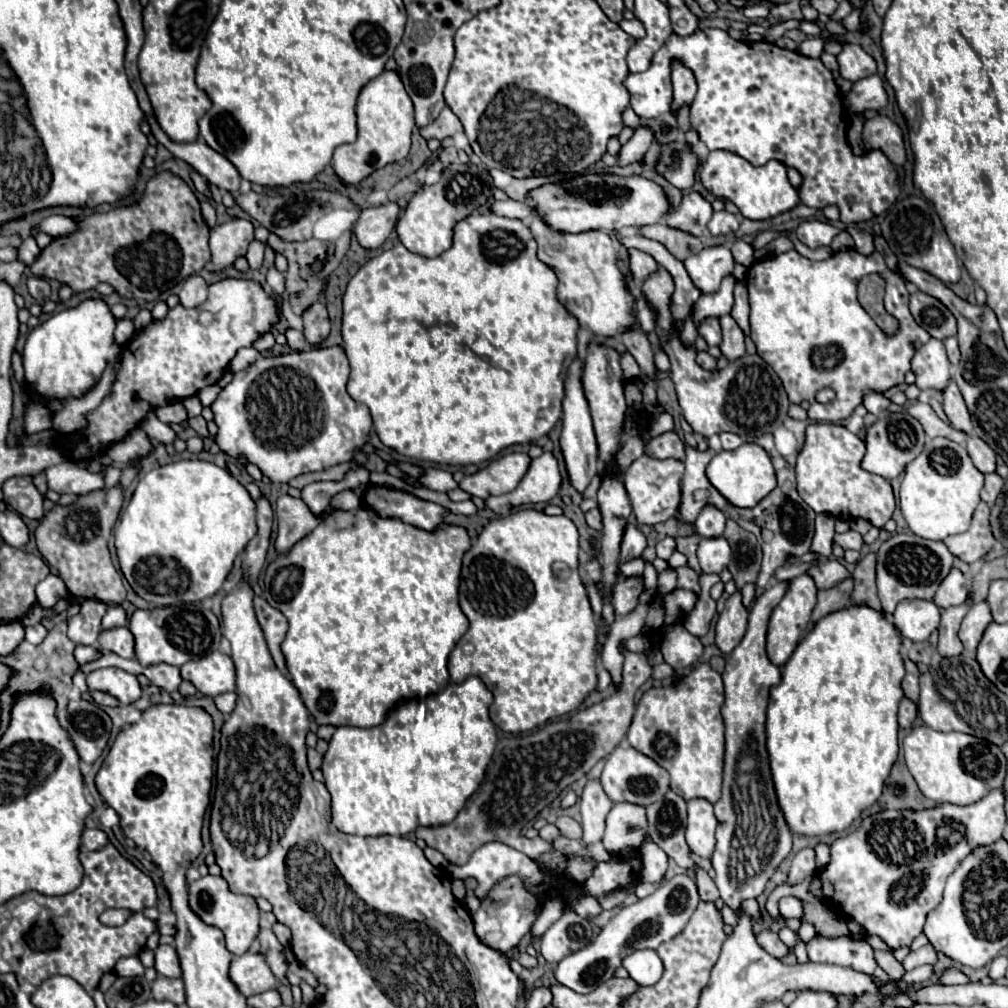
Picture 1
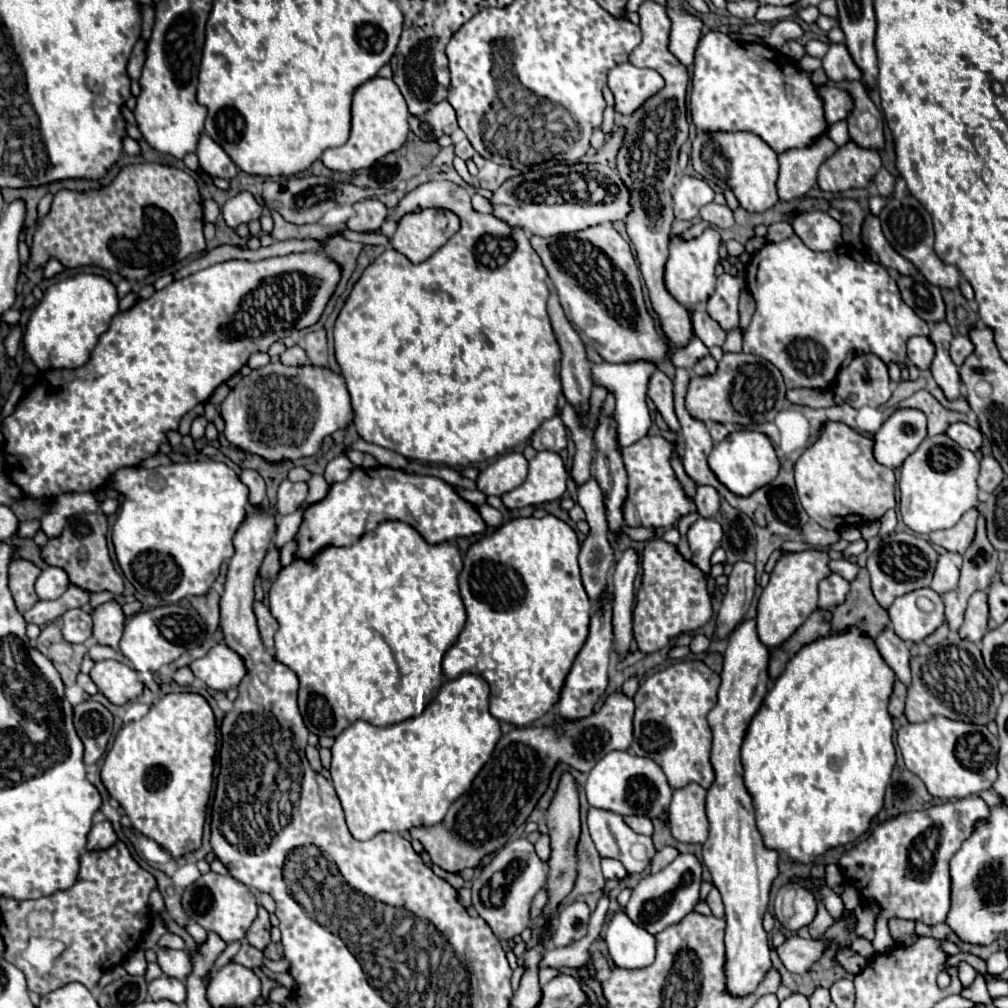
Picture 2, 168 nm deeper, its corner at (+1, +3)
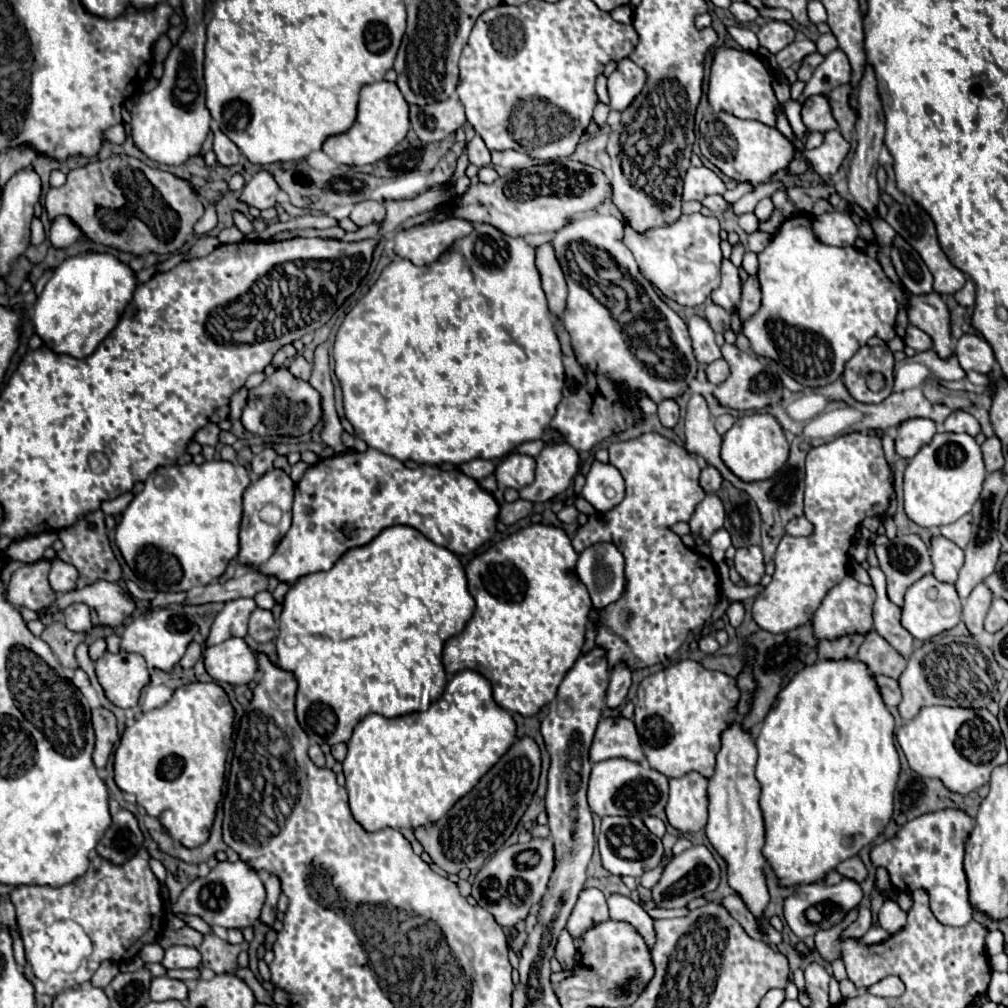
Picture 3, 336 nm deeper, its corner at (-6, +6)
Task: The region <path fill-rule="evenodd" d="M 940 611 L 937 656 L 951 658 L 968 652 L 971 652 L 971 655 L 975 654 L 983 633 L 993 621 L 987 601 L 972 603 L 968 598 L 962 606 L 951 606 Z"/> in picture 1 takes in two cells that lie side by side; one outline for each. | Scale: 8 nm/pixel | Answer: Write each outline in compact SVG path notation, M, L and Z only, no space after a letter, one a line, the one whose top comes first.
M968 598L962 606L940 609L941 616L936 643L937 656L951 658L965 654L963 643L958 638L958 631L970 606L972 606L972 601Z
M986 600L972 603L958 631L958 638L963 643L965 653L975 654L983 633L992 621L993 615Z

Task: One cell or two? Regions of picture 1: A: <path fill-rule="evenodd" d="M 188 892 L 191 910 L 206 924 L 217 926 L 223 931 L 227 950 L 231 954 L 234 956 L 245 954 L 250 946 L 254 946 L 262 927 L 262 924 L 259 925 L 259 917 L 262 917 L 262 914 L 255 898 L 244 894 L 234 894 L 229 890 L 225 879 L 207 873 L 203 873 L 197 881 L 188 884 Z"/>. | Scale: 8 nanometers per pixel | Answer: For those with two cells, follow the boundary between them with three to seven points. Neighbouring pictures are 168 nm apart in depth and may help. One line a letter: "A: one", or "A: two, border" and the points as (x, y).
A: one

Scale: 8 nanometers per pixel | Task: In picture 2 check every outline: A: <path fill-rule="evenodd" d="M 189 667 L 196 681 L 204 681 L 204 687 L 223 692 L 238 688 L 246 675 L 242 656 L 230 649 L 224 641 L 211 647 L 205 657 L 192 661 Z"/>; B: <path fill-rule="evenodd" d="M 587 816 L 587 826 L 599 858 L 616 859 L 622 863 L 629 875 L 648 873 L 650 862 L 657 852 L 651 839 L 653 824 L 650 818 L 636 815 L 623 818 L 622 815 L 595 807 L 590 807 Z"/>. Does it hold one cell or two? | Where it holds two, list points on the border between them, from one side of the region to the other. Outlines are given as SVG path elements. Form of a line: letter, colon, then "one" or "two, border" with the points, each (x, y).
A: one
B: two, border (624, 818), (624, 821), (633, 830), (650, 836)

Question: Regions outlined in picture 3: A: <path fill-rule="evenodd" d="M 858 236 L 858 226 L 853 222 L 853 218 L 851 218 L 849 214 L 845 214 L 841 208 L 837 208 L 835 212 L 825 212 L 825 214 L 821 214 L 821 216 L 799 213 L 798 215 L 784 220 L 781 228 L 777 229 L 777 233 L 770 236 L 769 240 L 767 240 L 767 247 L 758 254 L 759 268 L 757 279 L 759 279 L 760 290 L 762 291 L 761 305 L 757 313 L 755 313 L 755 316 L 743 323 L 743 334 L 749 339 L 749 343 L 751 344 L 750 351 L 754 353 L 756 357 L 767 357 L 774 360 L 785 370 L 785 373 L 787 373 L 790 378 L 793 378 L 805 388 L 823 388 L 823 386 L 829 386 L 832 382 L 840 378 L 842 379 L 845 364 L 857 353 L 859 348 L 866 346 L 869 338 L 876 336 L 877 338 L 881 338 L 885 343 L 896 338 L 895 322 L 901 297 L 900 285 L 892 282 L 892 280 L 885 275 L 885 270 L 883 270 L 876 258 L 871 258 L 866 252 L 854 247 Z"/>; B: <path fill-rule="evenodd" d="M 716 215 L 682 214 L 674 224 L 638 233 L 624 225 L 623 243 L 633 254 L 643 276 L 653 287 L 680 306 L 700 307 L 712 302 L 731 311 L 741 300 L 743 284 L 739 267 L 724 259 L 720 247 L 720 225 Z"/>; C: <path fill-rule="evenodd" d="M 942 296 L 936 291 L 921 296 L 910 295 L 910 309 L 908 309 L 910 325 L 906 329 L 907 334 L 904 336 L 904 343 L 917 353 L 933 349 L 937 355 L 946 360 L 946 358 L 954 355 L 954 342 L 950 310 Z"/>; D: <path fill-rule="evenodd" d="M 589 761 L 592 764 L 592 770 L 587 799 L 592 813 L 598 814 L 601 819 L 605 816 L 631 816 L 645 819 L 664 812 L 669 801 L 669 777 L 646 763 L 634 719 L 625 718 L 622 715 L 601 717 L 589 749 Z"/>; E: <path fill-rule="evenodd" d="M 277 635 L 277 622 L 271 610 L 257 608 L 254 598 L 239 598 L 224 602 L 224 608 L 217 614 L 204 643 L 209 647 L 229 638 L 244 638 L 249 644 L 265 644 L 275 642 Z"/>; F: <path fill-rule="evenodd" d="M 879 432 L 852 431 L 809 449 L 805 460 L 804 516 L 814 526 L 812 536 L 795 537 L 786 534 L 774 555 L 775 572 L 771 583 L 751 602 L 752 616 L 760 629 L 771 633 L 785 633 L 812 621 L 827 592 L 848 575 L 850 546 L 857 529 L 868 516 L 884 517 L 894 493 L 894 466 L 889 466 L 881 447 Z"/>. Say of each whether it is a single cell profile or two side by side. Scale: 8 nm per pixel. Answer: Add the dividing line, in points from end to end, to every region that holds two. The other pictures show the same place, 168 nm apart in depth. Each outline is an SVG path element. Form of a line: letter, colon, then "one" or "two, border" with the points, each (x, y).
A: two, border (813, 216), (811, 218), (812, 231), (823, 243), (853, 247)
B: two, border (723, 258), (719, 266), (720, 281), (709, 294), (709, 301)
C: two, border (910, 324), (916, 325), (930, 337), (933, 344), (932, 348)
D: two, border (645, 761), (635, 761), (624, 757), (608, 757), (592, 764)
E: two, border (256, 607), (248, 617), (245, 631), (246, 638)
F: one

